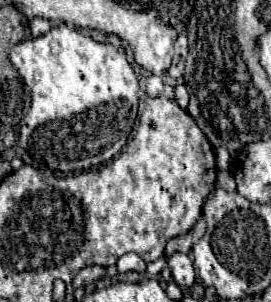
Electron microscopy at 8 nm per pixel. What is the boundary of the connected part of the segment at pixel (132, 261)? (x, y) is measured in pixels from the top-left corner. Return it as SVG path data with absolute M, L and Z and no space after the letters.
M127 253L117 261L117 271L119 273L127 273L127 271L137 271L143 273L147 267L147 263L137 255L137 253Z

